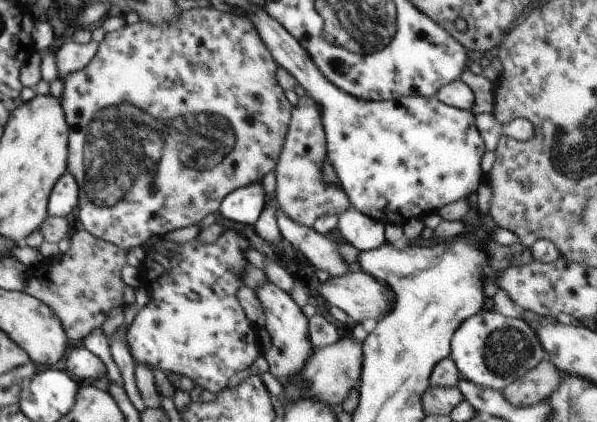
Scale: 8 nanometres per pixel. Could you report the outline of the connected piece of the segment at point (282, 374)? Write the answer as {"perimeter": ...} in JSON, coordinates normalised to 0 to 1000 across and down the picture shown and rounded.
{"perimeter":[[[456,668],[427,682],[427,699],[444,735],[446,756],[441,775],[449,784],[456,808],[457,827],[441,836],[451,865],[451,879],[467,903],[486,900],[487,893],[494,893],[494,884],[508,879],[508,870],[514,865],[514,851],[526,834],[518,803],[516,751],[484,697]]]}

